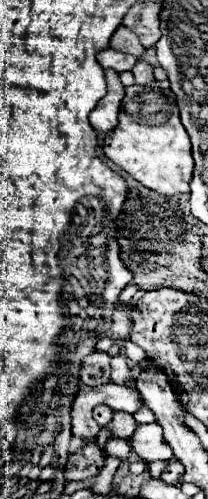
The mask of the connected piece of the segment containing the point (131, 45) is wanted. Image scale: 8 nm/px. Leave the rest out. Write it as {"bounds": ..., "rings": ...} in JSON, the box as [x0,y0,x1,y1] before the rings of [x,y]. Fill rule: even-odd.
{"bounds":[110,26,146,58],"rings":[[[120,26],[120,28],[112,34],[112,38],[110,38],[110,48],[120,50],[120,52],[124,52],[124,54],[132,54],[132,56],[136,56],[136,58],[142,58],[144,52],[146,52],[146,48],[140,44],[138,36],[136,36],[132,30],[128,30],[126,26]]]}

